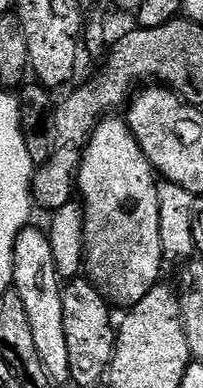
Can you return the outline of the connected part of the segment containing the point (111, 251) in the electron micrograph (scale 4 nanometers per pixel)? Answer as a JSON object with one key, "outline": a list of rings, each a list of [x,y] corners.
{"outline":[[[105,116],[84,147],[84,159],[76,174],[76,188],[84,211],[84,260],[86,274],[113,307],[130,308],[161,281],[160,269],[166,266],[162,235],[158,233],[158,175],[142,152],[127,121],[120,116]]]}

